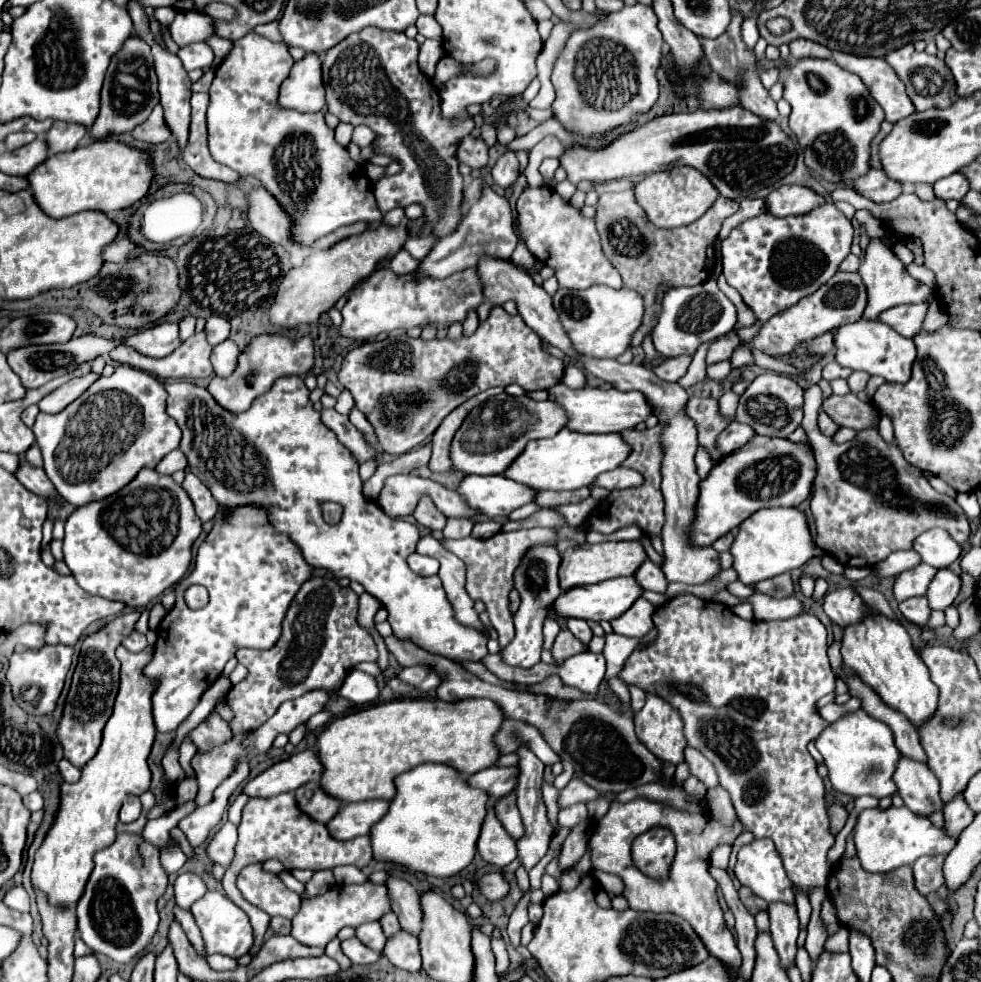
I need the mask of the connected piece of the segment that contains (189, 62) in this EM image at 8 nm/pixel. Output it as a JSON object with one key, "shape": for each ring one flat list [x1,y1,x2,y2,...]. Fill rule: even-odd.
{"shape":[[197,42,197,44,189,44,189,46,183,46,177,54,183,62,183,68,189,72,189,70,195,70,195,68,211,68,213,60,215,60,215,54,211,48,207,48,205,42]]}

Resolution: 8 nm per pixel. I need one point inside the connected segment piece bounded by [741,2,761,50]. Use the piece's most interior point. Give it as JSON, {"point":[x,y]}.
{"point":[749,32]}

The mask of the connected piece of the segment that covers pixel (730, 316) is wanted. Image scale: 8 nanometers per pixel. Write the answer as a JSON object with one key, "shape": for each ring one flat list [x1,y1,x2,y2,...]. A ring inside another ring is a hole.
{"shape":[[709,278,705,284,697,286,681,286,671,288,663,298,663,312,659,322,651,334,655,350,665,356,679,356,679,354,693,354,697,346,705,340,713,340,731,332,737,324,737,310,733,302,717,288,717,282]]}

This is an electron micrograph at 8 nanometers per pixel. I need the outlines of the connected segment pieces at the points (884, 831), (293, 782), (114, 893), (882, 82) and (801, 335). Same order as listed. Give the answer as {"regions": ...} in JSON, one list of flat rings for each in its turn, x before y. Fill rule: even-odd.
{"regions":[[[907,806,901,808,871,808,863,810,855,824,855,846,857,858,867,872,891,872,903,864,913,864,921,856,949,854,955,840,945,836,945,830,939,830,929,820,915,816]],[[305,750,267,768,257,778,249,780,241,792,249,798,279,796,285,792,293,792,307,782,319,780,319,776,321,764,315,756,315,750]],[[119,834,117,840,95,854,95,868,85,892,75,906,77,930,83,942,97,954,127,964,139,956,157,932,157,900,165,892,167,874,159,864,155,846,145,844,141,836]],[[833,52,833,58,841,68,857,74,867,84,871,96,885,110,887,122,895,124,915,112,913,102,905,92,905,84,901,84,897,72,893,72,883,58,861,58,845,52]],[[837,272,833,276,833,280,829,280,829,284,823,284,815,294,801,298,797,304,793,304,787,310,779,312,777,316,769,318,761,326,761,330,753,336,751,342,739,344,737,352,733,352,733,356,729,360,731,368,743,368,743,366,755,362,753,350,761,350,769,356,783,356,783,354,789,354,801,342,813,340,829,330,837,330,841,324,857,322,857,320,861,320,865,304,867,304,867,294,865,294,865,286,863,286,859,274,857,272,853,272,853,274]]]}

